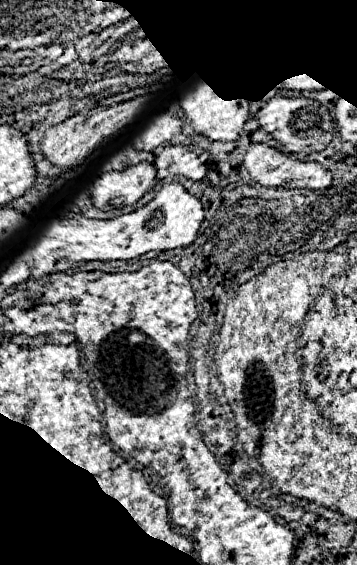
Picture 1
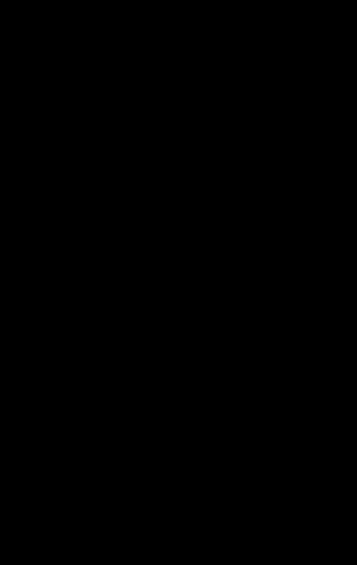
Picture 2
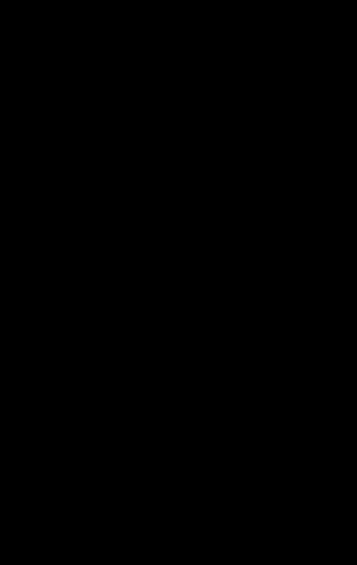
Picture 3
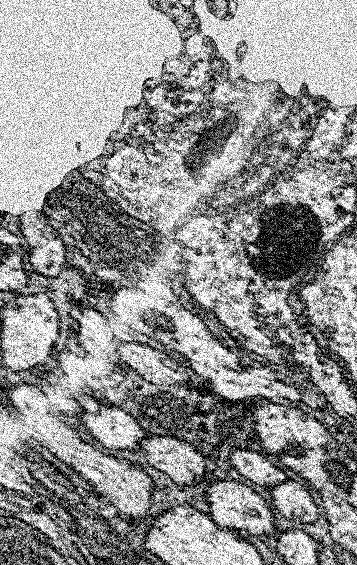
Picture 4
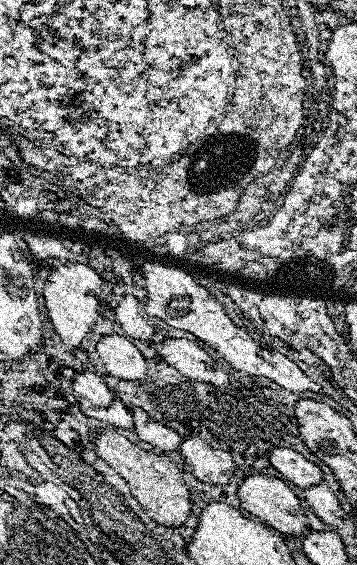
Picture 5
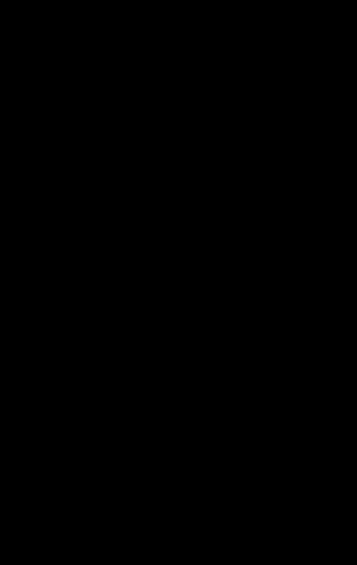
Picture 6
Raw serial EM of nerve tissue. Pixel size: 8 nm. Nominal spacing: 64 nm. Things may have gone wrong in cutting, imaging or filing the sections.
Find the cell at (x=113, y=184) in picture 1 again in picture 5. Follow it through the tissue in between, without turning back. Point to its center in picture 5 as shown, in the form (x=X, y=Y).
(x=193, y=362)

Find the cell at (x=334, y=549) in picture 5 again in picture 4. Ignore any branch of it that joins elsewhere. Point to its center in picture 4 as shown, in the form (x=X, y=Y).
(x=300, y=551)

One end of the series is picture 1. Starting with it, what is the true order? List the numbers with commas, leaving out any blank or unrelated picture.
1, 4, 5

